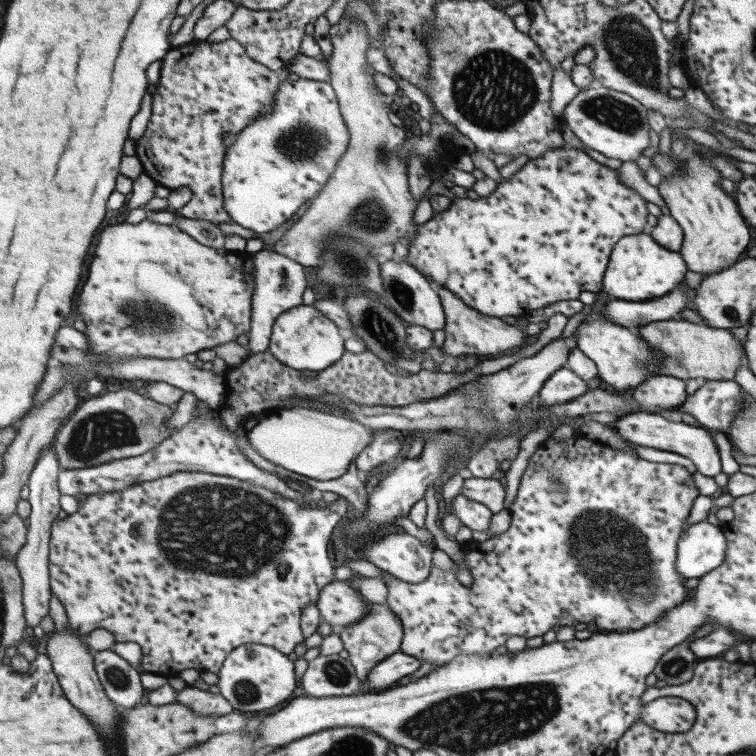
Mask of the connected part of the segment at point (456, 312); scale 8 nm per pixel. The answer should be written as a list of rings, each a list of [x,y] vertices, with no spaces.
[[[432,284],[432,286],[440,294],[443,306],[446,309],[447,324],[441,350],[449,354],[451,359],[460,355],[498,357],[499,355],[507,355],[506,351],[508,350],[518,352],[519,349],[529,343],[527,333],[519,326],[509,325],[499,317],[481,314],[479,310],[467,306],[457,294],[453,294],[445,286],[437,286],[437,284]]]

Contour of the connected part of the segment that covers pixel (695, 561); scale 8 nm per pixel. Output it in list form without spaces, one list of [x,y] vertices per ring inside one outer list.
[[[706,519],[695,524],[684,527],[677,539],[677,555],[675,555],[675,570],[683,578],[699,578],[705,573],[719,566],[725,558],[725,547],[727,547],[726,533],[723,527],[713,526]]]

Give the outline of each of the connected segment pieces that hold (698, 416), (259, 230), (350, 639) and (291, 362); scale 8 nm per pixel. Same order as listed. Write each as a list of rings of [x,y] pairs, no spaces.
[[[709,380],[696,392],[693,392],[692,396],[685,396],[683,404],[673,408],[673,411],[661,410],[661,415],[678,418],[682,413],[687,413],[692,415],[696,425],[703,429],[710,430],[712,433],[716,431],[725,433],[730,428],[737,410],[741,408],[741,402],[743,402],[743,395],[739,384],[733,380]]]
[[[301,79],[296,81],[285,80],[279,86],[279,92],[275,94],[275,110],[265,117],[255,118],[246,130],[237,135],[236,141],[229,147],[228,156],[225,160],[224,172],[222,176],[223,192],[226,197],[226,209],[233,222],[244,228],[252,230],[256,238],[263,238],[263,234],[279,228],[283,222],[287,222],[307,200],[314,200],[317,195],[327,186],[327,181],[334,174],[339,161],[346,155],[350,146],[351,134],[346,120],[343,118],[341,104],[339,102],[334,85],[329,81],[318,81],[311,79]]]
[[[369,602],[369,605],[371,605],[371,612],[363,620],[339,631],[341,640],[343,640],[344,655],[355,666],[362,683],[369,678],[371,670],[379,663],[383,663],[383,660],[401,651],[404,637],[403,620],[395,614],[395,610],[391,610],[388,603],[372,604]]]
[[[301,305],[287,312],[275,322],[270,352],[290,368],[299,371],[321,372],[339,363],[346,354],[346,334],[315,305]]]

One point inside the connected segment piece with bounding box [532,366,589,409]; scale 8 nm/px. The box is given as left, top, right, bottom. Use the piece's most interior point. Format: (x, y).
(563, 386)

